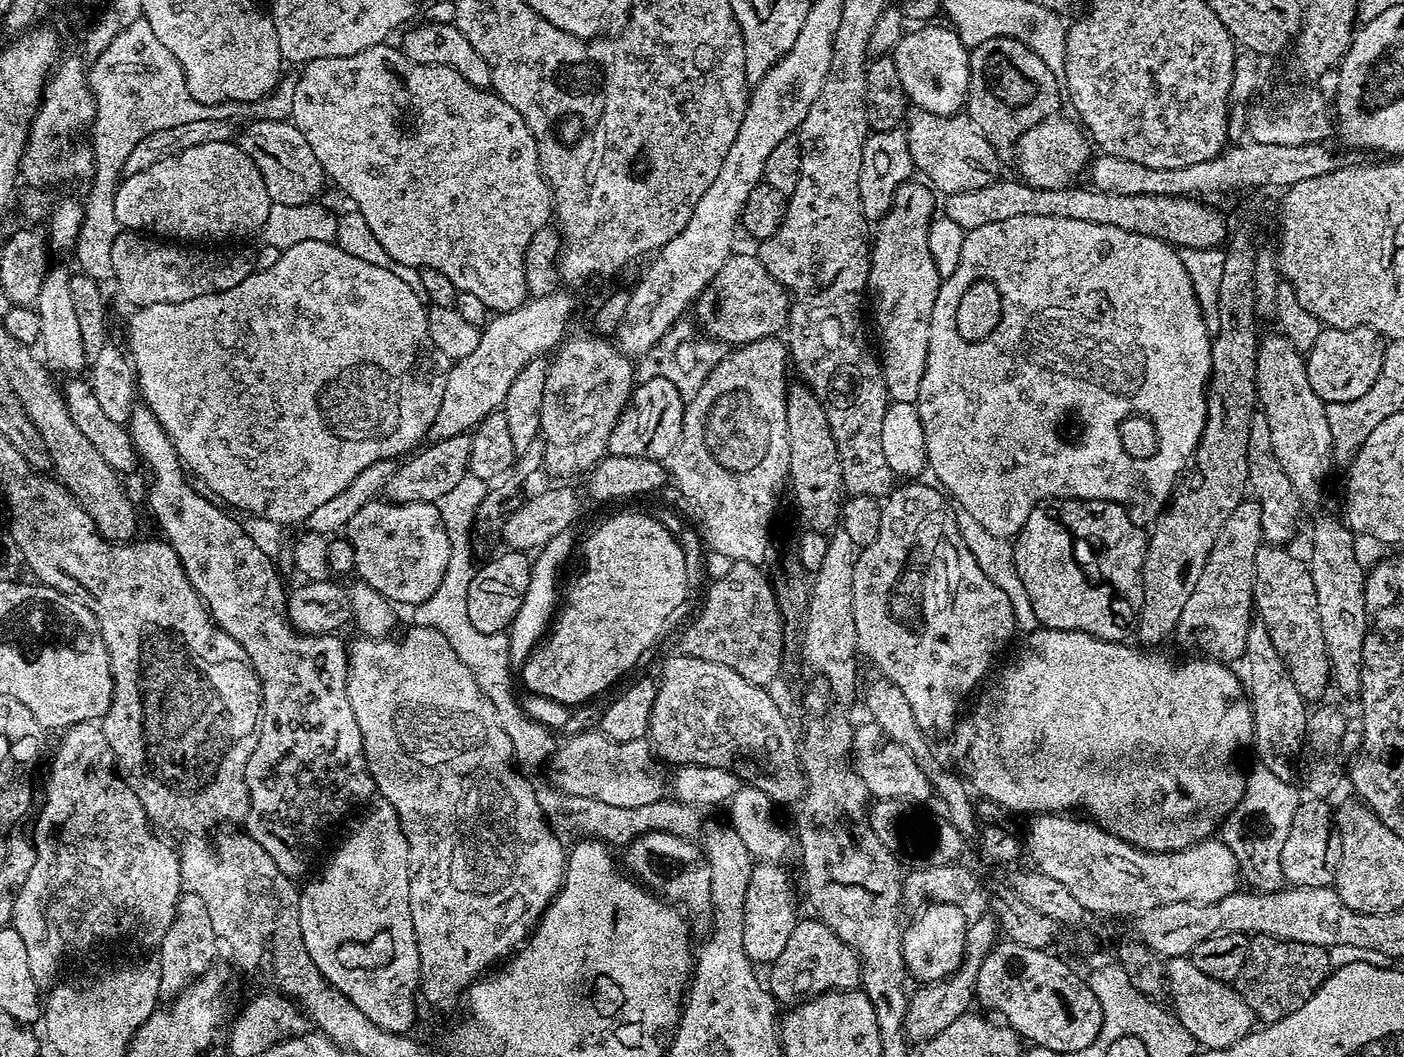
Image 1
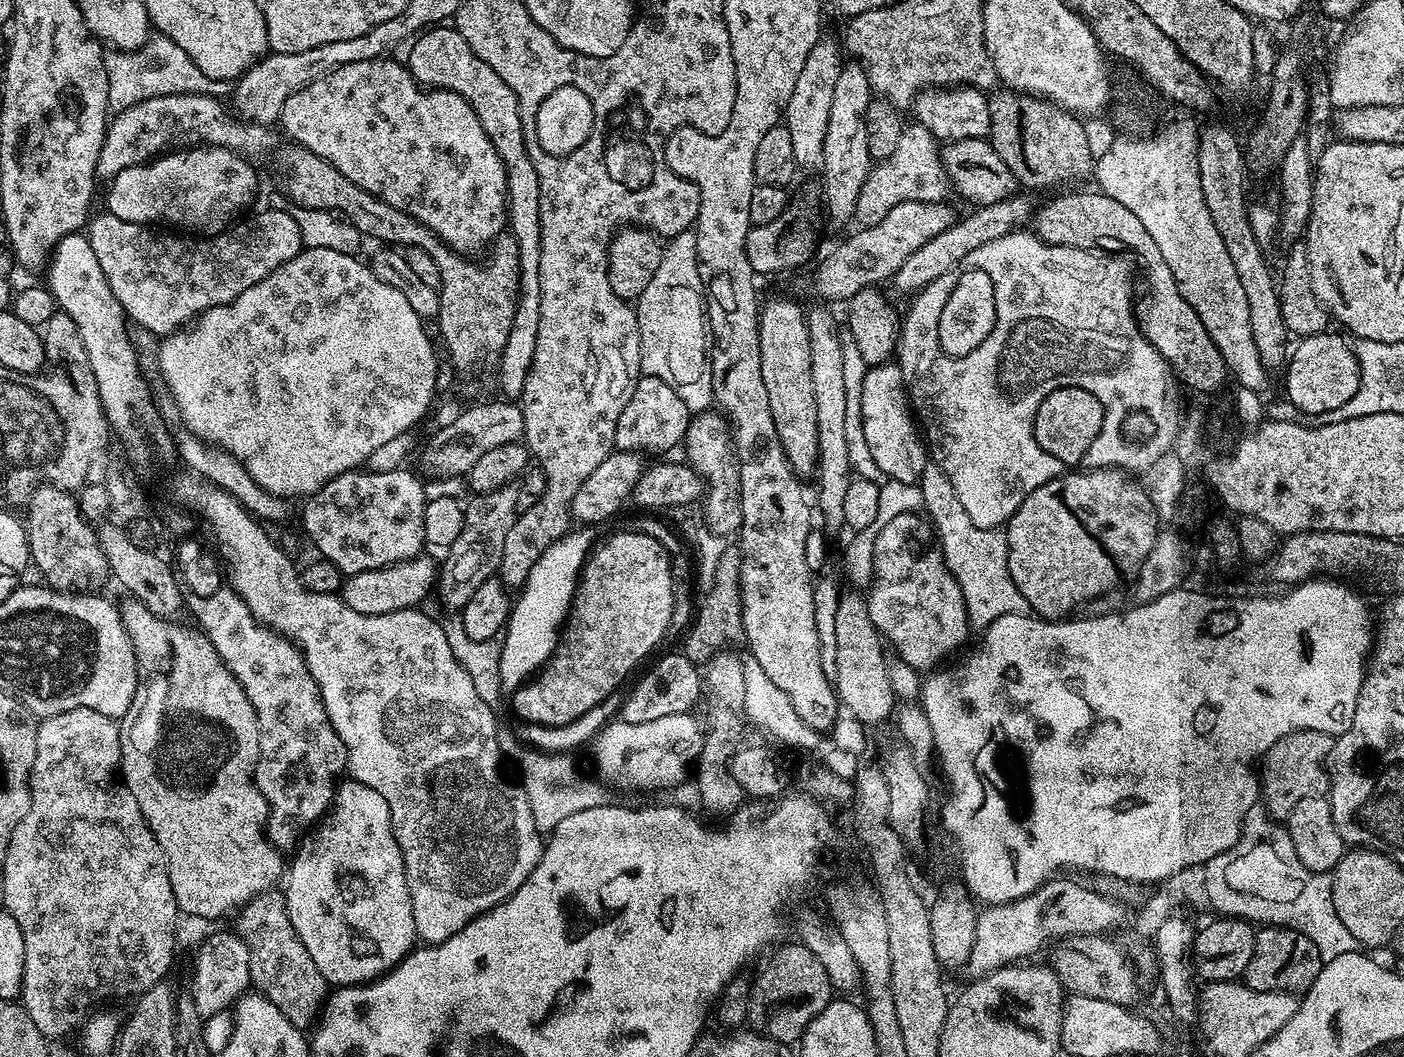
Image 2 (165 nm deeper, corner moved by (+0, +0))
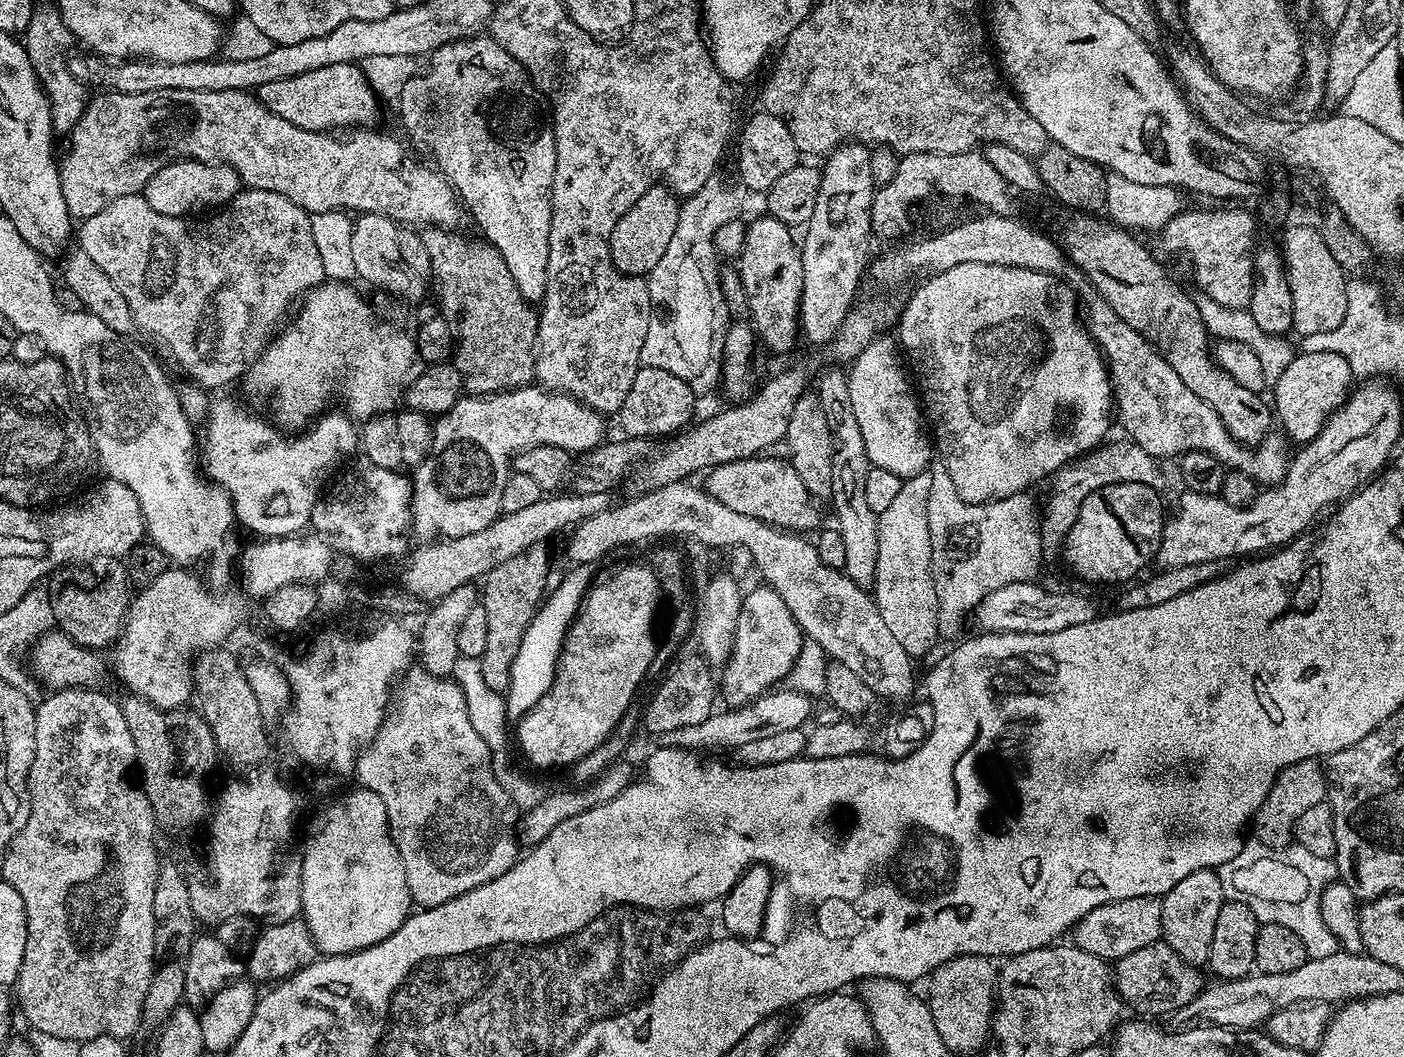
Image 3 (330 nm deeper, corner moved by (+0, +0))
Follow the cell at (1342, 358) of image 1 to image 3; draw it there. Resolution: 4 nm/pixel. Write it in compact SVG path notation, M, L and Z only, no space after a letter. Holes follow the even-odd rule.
M1304 350L1293 355L1292 361L1274 385L1274 416L1279 427L1280 424L1284 427L1283 435L1289 441L1297 440L1297 445L1307 444L1324 429L1332 415L1343 406L1353 388L1354 377L1350 370L1350 362L1346 362L1342 354Z

